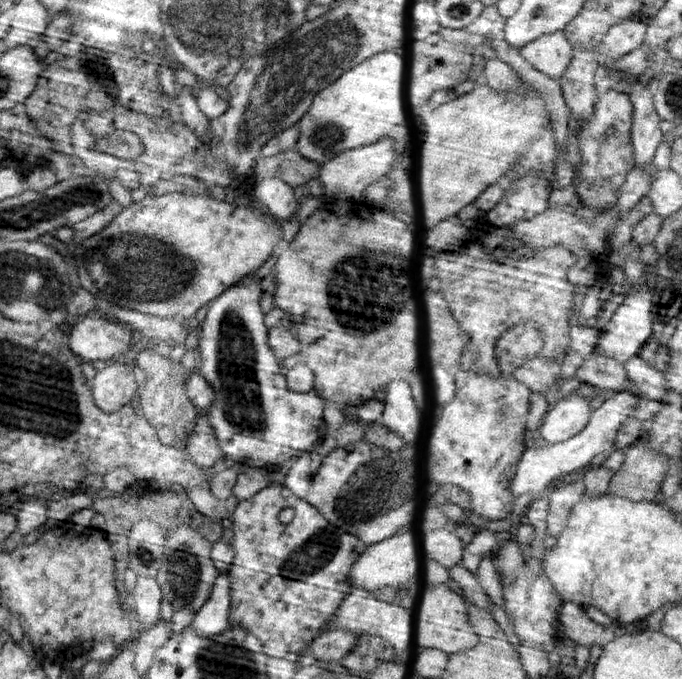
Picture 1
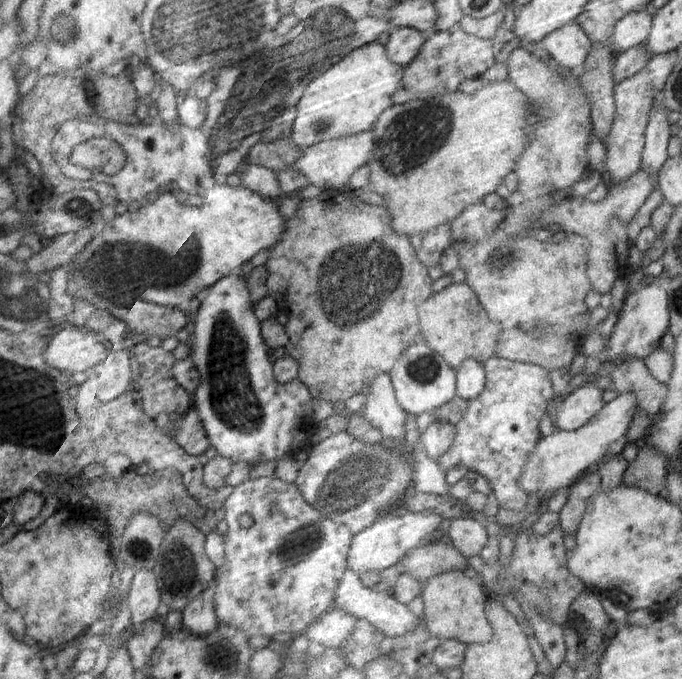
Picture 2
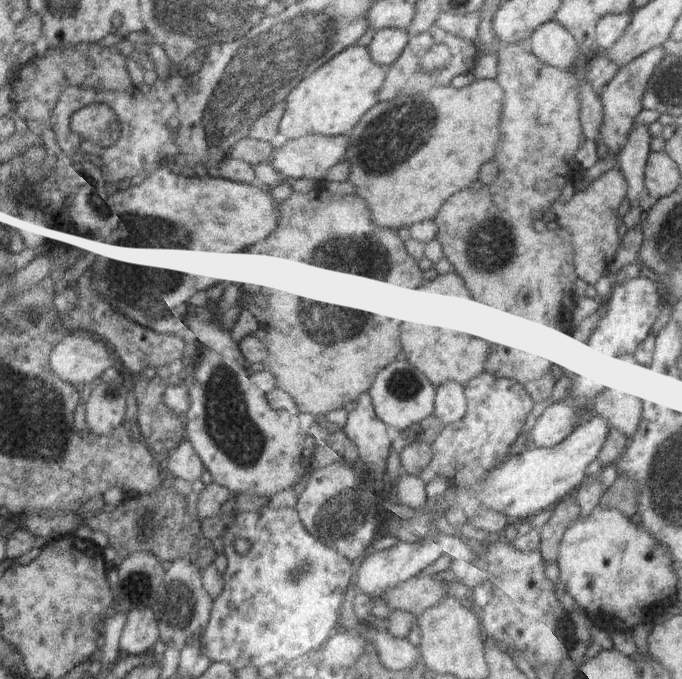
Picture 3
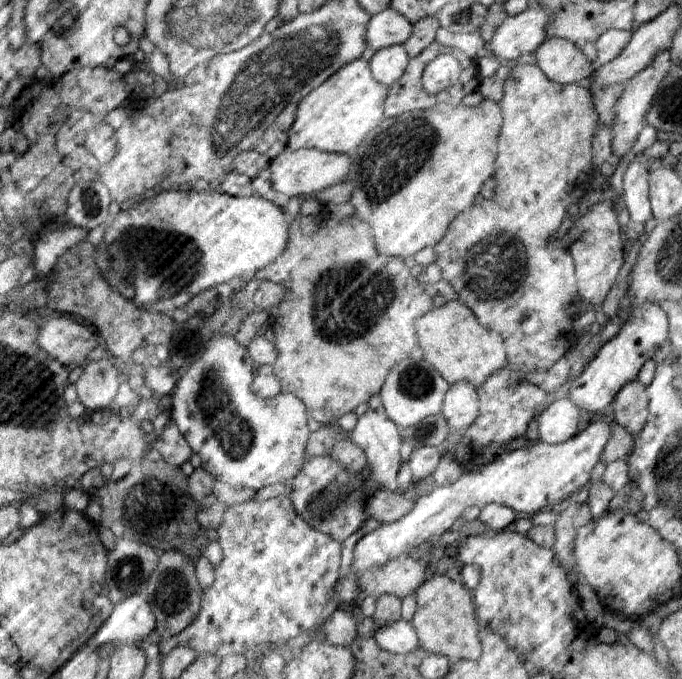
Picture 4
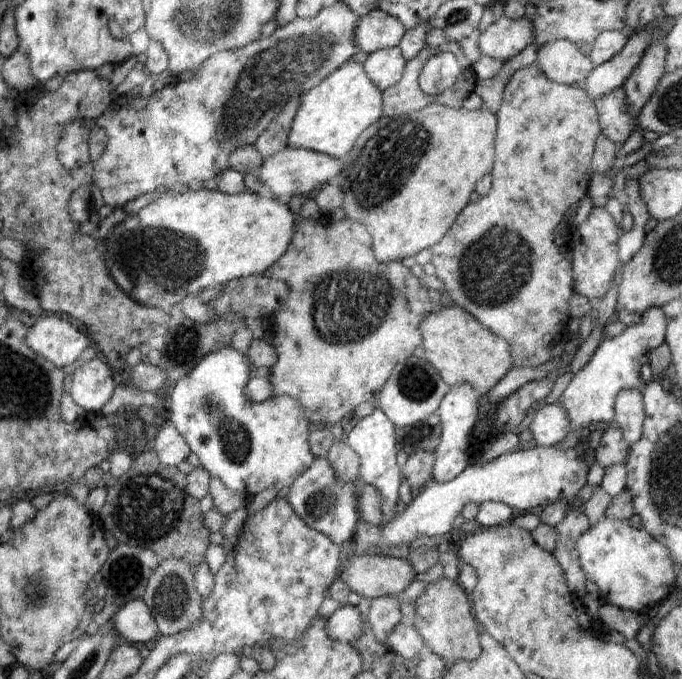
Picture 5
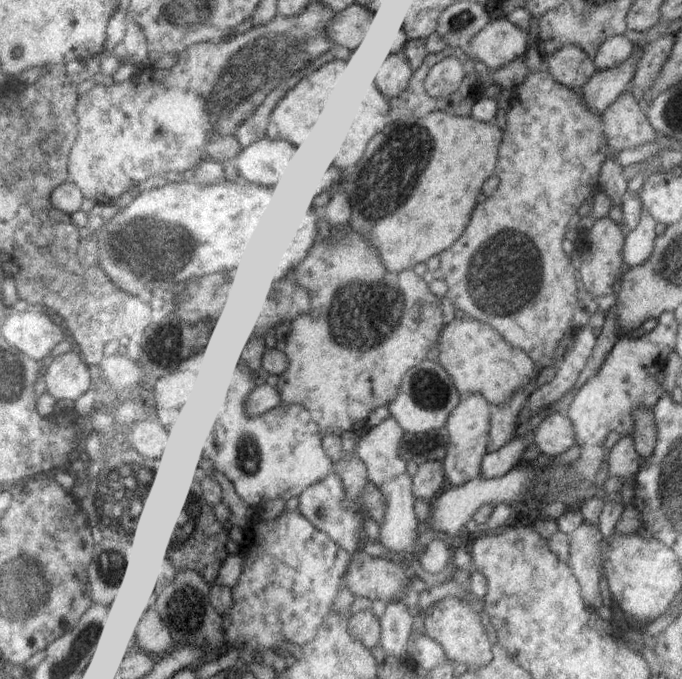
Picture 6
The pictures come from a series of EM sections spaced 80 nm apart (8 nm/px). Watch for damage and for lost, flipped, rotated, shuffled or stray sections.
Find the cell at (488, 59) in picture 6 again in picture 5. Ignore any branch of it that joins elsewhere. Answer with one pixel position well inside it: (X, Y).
(506, 38)

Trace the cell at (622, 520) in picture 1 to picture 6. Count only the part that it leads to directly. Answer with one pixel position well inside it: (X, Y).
(643, 576)

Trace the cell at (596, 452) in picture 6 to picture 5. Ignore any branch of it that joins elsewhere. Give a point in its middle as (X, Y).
(617, 364)

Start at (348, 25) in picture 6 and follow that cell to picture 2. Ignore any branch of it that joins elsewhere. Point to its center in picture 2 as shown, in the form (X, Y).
(417, 12)

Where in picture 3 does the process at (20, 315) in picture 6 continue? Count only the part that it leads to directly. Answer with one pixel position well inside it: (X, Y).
(83, 360)

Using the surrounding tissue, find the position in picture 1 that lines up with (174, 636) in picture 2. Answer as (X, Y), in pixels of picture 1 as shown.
(176, 648)

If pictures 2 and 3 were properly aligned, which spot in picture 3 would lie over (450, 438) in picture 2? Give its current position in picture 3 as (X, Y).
(431, 453)

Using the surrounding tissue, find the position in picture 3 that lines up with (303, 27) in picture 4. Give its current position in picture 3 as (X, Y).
(295, 17)

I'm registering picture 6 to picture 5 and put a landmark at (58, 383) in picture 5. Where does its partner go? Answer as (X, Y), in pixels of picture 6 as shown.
(39, 374)

